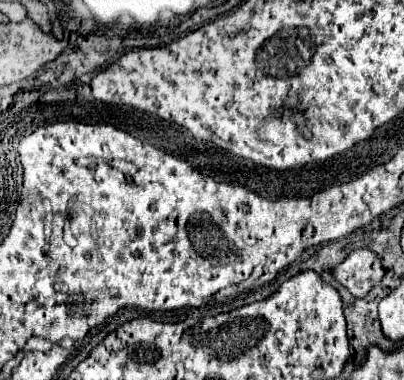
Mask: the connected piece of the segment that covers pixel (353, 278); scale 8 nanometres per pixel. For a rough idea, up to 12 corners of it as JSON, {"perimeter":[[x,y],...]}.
{"perimeter":[[354,250],[332,274],[364,298],[384,268],[372,250]]}

